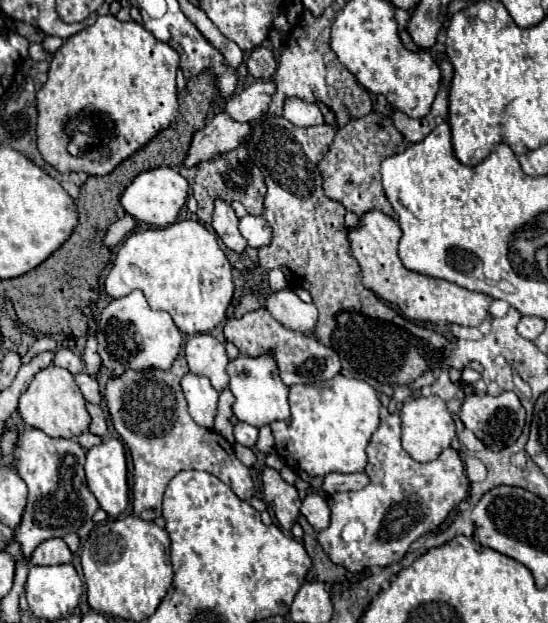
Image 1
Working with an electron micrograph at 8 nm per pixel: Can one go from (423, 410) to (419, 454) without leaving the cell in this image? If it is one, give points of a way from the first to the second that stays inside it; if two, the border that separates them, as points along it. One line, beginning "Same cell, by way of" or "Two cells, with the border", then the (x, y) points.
Same cell, by way of (423, 432)

